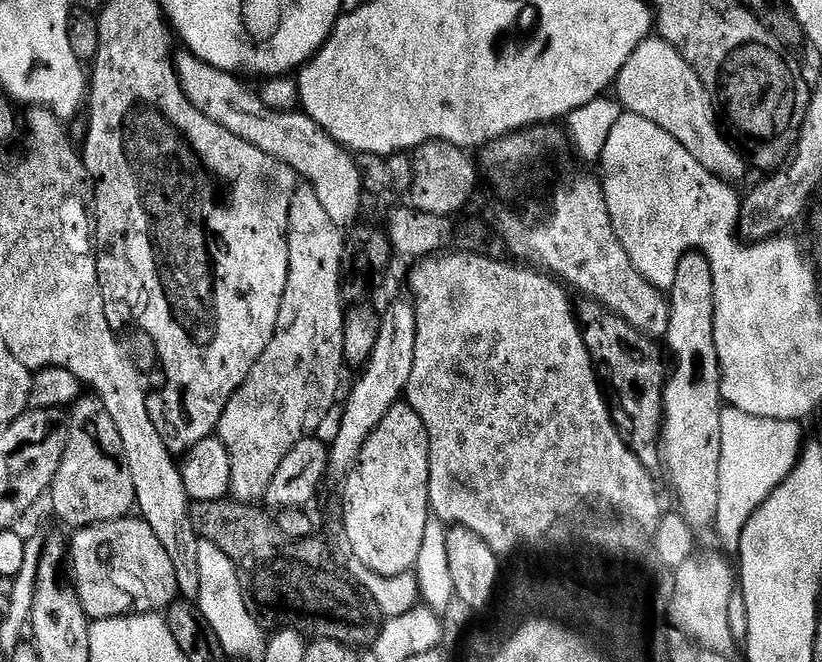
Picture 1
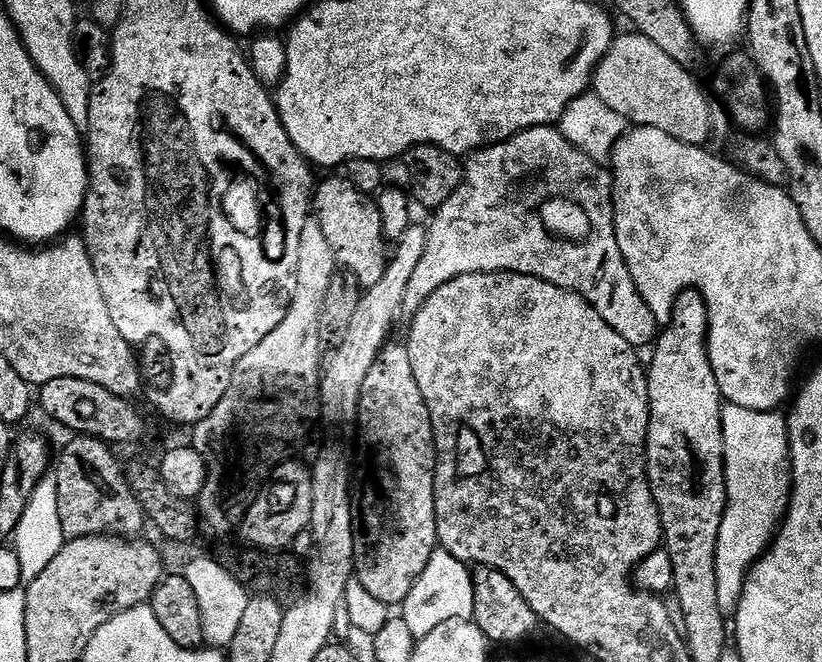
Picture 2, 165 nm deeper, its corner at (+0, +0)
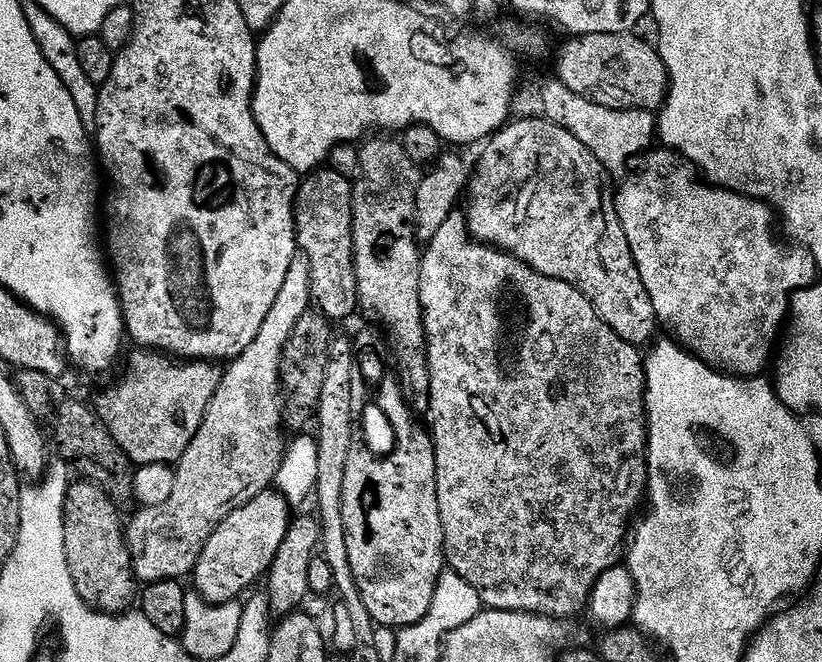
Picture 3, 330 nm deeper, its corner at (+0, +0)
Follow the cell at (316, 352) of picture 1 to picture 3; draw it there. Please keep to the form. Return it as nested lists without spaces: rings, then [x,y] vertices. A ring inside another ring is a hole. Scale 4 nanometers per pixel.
[[[302,254],[296,255],[290,262],[290,271],[286,273],[286,282],[282,282],[282,290],[278,290],[278,298],[274,301],[274,306],[270,306],[270,314],[266,314],[266,322],[262,322],[262,330],[258,330],[258,338],[254,338],[254,342],[250,342],[250,346],[246,346],[246,350],[241,356],[237,356],[223,369],[224,377],[218,386],[218,394],[214,394],[214,398],[210,402],[210,406],[206,410],[206,418],[202,418],[202,426],[198,430],[198,434],[194,438],[194,442],[190,442],[190,446],[186,446],[186,454],[182,454],[179,464],[175,465],[174,471],[174,491],[170,494],[167,502],[162,502],[162,506],[154,506],[153,508],[141,507],[140,513],[126,524],[126,535],[128,537],[128,549],[132,555],[132,569],[136,572],[136,579],[141,585],[147,586],[154,582],[162,582],[163,580],[180,580],[184,575],[191,573],[195,569],[198,558],[203,554],[206,542],[210,538],[210,534],[214,534],[214,530],[218,530],[218,526],[222,526],[222,522],[226,522],[226,518],[230,518],[230,514],[234,514],[234,510],[238,510],[242,506],[246,506],[246,502],[250,502],[254,498],[258,498],[258,494],[269,491],[275,485],[276,475],[284,461],[284,449],[286,447],[286,439],[280,433],[282,429],[282,393],[280,391],[280,363],[284,357],[286,344],[290,342],[290,336],[294,334],[294,328],[298,326],[298,318],[302,318],[302,314],[310,311],[312,304],[312,283],[310,282],[310,262]]]

